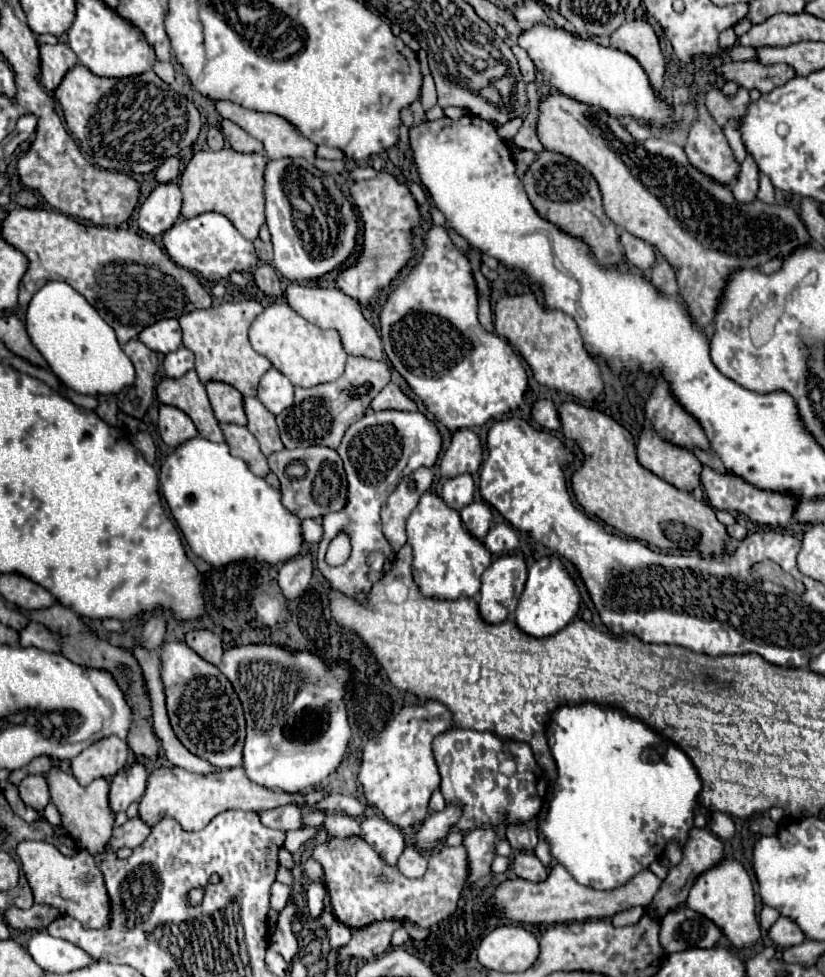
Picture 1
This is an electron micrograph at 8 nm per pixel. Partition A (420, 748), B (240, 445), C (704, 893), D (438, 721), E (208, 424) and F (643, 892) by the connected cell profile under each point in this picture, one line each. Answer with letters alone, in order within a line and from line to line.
A D
B
C
E
F

